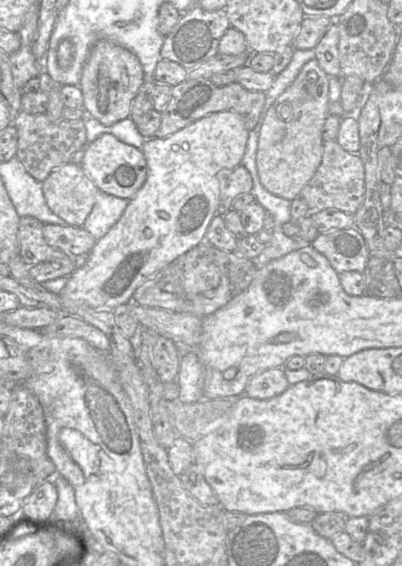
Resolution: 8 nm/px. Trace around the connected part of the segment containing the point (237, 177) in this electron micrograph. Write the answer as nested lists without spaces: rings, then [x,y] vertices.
[[[242,164],[233,170],[222,169],[218,173],[218,179],[221,192],[217,214],[224,215],[232,209],[233,200],[239,194],[251,192],[253,179],[250,172]]]

